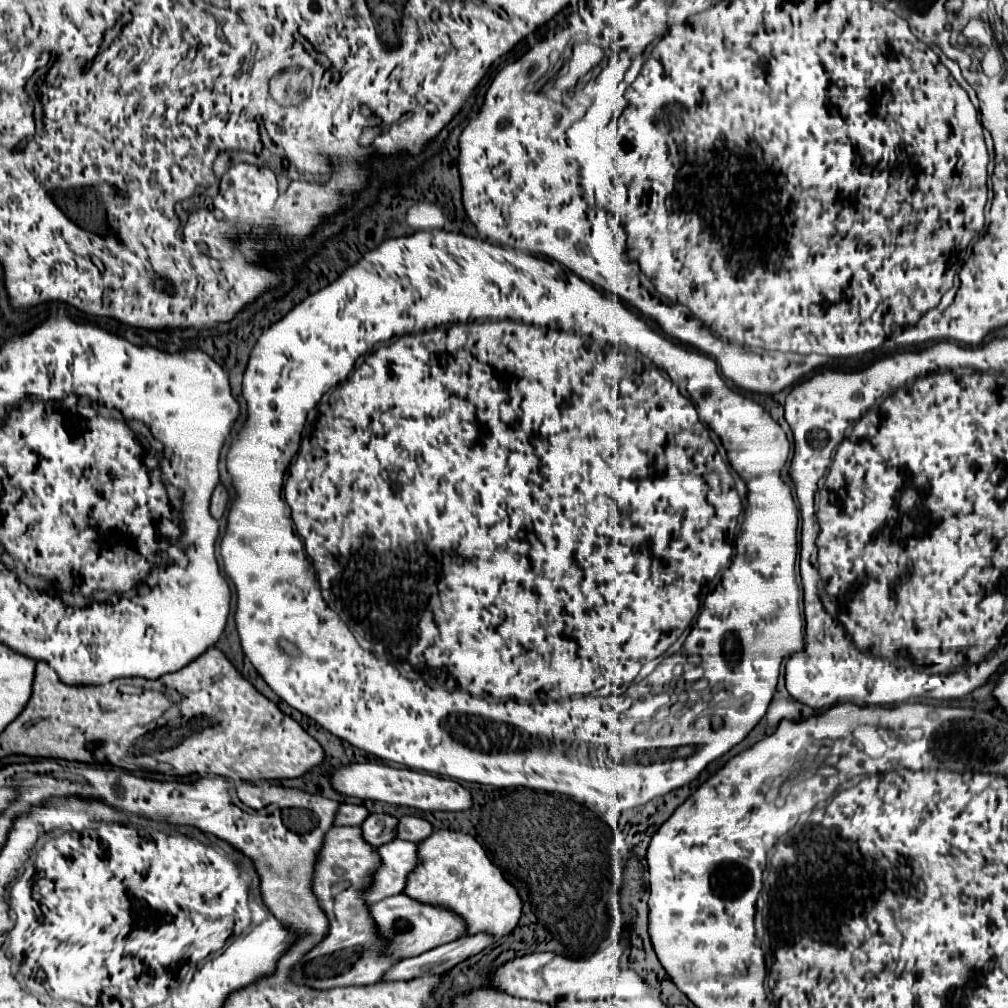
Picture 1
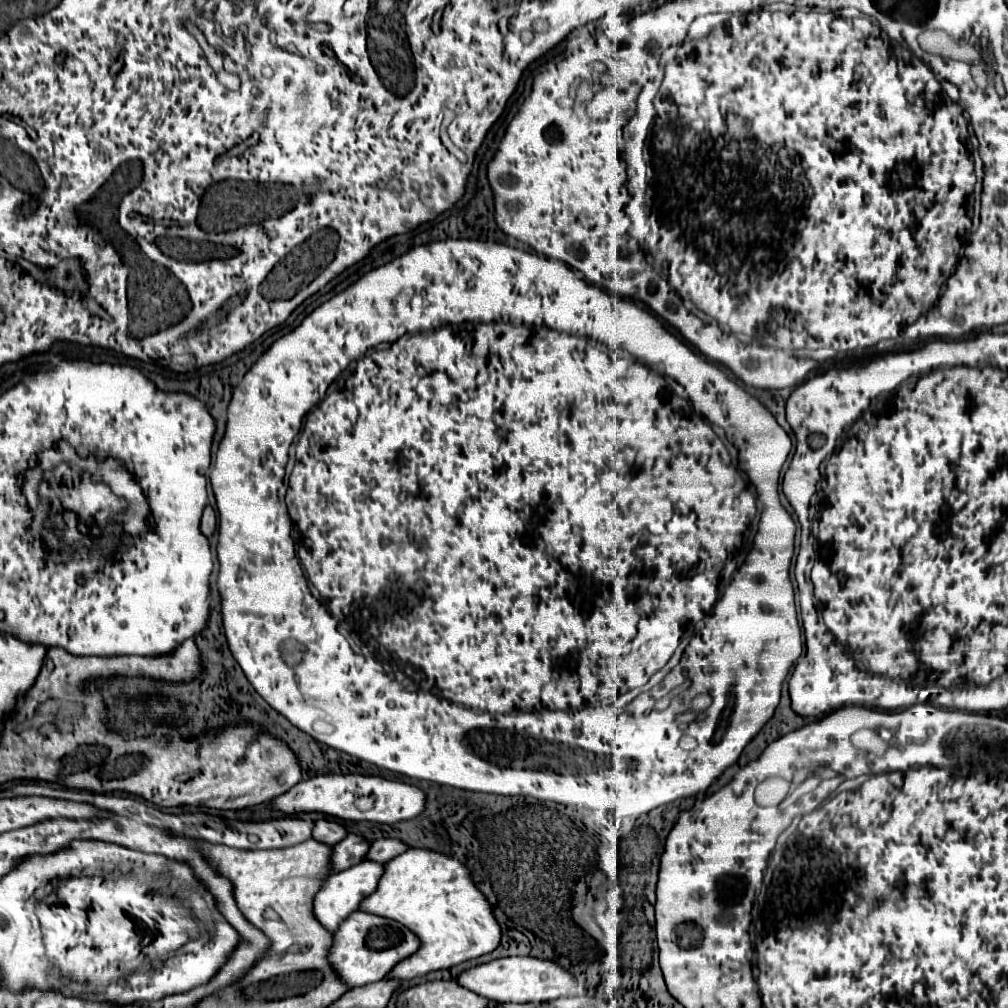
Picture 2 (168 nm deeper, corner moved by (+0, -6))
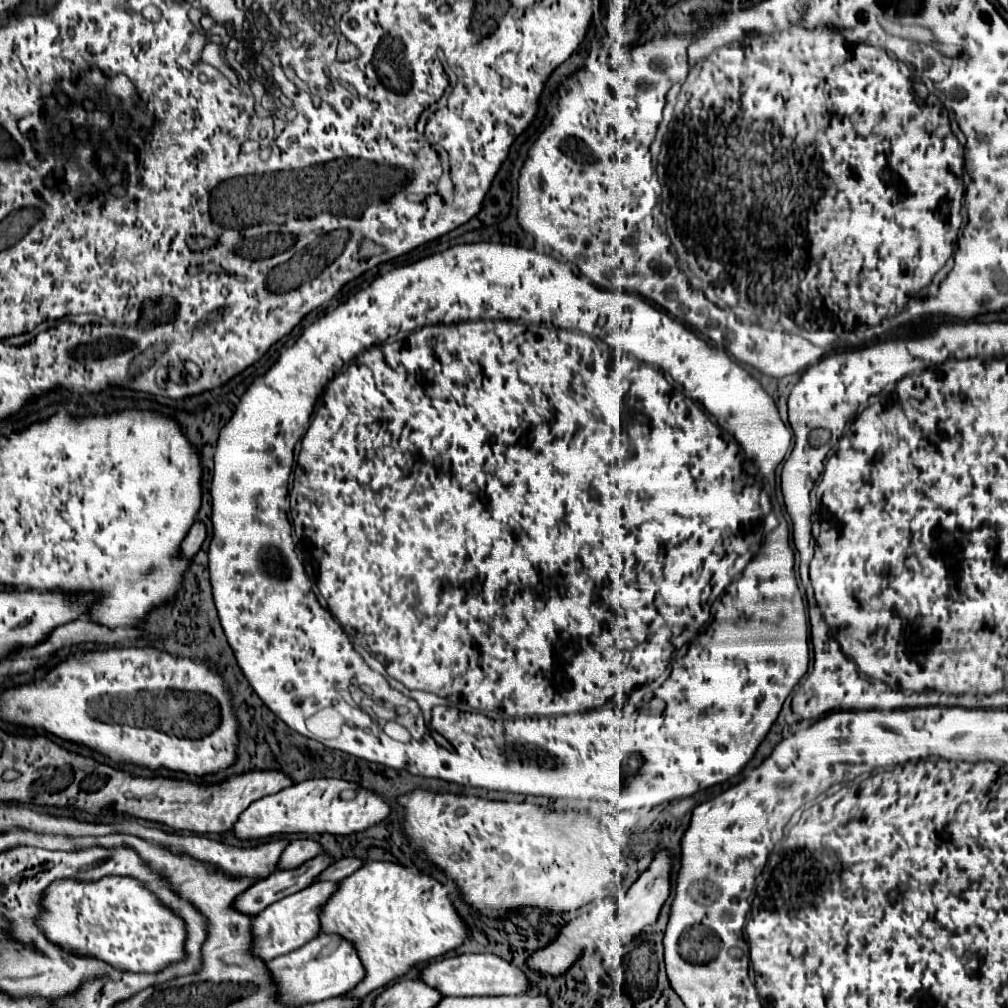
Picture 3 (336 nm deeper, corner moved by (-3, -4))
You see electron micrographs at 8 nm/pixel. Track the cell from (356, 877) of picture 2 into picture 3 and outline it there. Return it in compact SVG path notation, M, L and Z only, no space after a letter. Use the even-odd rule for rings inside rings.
M335 882L311 884L311 888L303 888L259 912L259 916L251 920L251 954L261 960L273 960L313 940L319 934L319 908L327 902L331 888L335 888Z

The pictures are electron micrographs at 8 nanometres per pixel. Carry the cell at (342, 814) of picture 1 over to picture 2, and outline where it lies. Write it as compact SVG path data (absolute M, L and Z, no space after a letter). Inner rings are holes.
M320 818L314 826L314 838L324 844L338 844L346 836L348 836L348 830L340 822L334 822L328 818Z

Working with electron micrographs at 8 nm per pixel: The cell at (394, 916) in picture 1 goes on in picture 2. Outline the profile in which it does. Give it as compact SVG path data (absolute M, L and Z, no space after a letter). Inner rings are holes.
M356 912L350 914L342 926L336 930L336 944L330 952L330 962L340 970L340 976L344 976L344 982L354 986L364 986L370 982L376 982L384 976L388 976L396 964L400 964L404 958L410 958L420 948L420 938L406 928L400 926L400 922L392 918L384 918L378 914L368 912Z

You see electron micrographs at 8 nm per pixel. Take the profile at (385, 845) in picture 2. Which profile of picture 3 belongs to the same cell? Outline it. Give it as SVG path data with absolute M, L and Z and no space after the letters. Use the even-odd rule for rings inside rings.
M341 858L341 860L337 860L337 862L333 862L329 868L325 868L313 882L323 882L323 880L327 880L327 882L331 882L331 880L343 880L343 878L347 878L351 872L355 872L357 868L361 868L361 860L359 858Z

